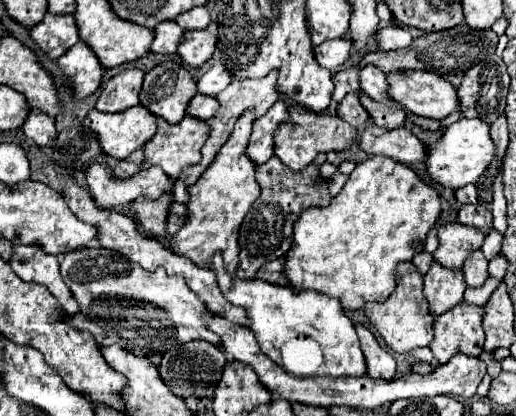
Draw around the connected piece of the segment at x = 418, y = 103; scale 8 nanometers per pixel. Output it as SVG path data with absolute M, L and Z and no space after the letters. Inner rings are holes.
M394 70L386 74L386 80L388 80L388 96L400 106L404 106L406 110L414 112L416 116L440 120L440 118L450 116L454 110L458 110L458 96L456 96L454 86L434 72Z

